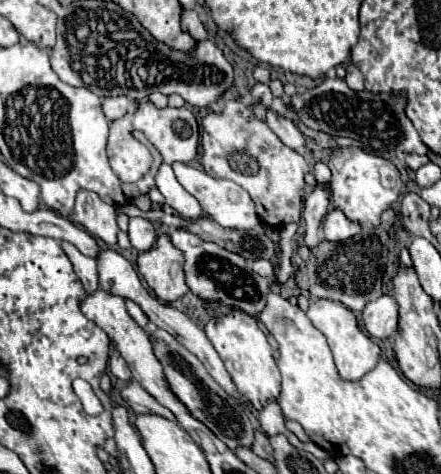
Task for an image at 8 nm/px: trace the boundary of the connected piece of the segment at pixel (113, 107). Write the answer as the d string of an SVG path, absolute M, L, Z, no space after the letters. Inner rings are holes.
M114 96L114 98L106 98L102 108L104 108L104 116L114 122L118 118L122 118L126 112L128 112L128 106L130 106L130 100L126 96Z

